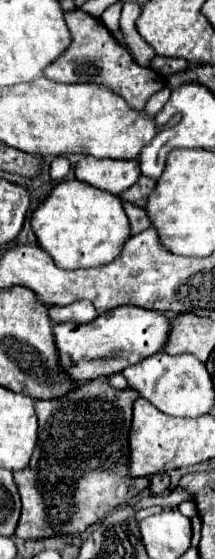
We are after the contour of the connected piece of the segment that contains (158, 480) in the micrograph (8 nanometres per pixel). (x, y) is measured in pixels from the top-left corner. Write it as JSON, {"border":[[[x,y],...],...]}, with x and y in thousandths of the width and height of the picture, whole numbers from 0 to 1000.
{"border":[[[730,844],[721,852],[702,852],[702,869],[693,869],[721,884],[749,884],[786,873],[786,848],[777,844]]]}

